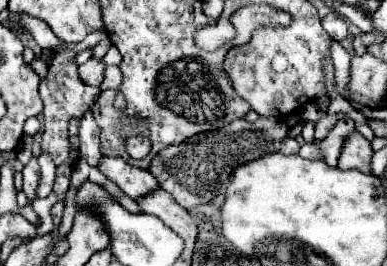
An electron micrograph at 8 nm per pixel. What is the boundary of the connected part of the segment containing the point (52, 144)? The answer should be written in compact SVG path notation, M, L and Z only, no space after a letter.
M99 30L99 32L93 32L89 34L85 40L77 42L77 44L61 44L53 50L53 60L49 64L49 72L47 76L41 80L41 86L39 86L39 92L41 92L41 100L45 104L45 110L43 110L43 116L45 116L45 122L43 122L43 138L41 138L41 150L51 154L53 162L59 166L63 164L69 154L71 154L71 146L69 146L69 136L67 136L67 126L69 126L69 120L71 118L79 118L83 116L97 100L97 96L101 94L99 88L95 86L87 86L83 84L83 80L79 78L79 72L77 72L77 62L75 62L75 56L85 50L87 46L95 46L97 40L103 40L107 34L105 30Z

